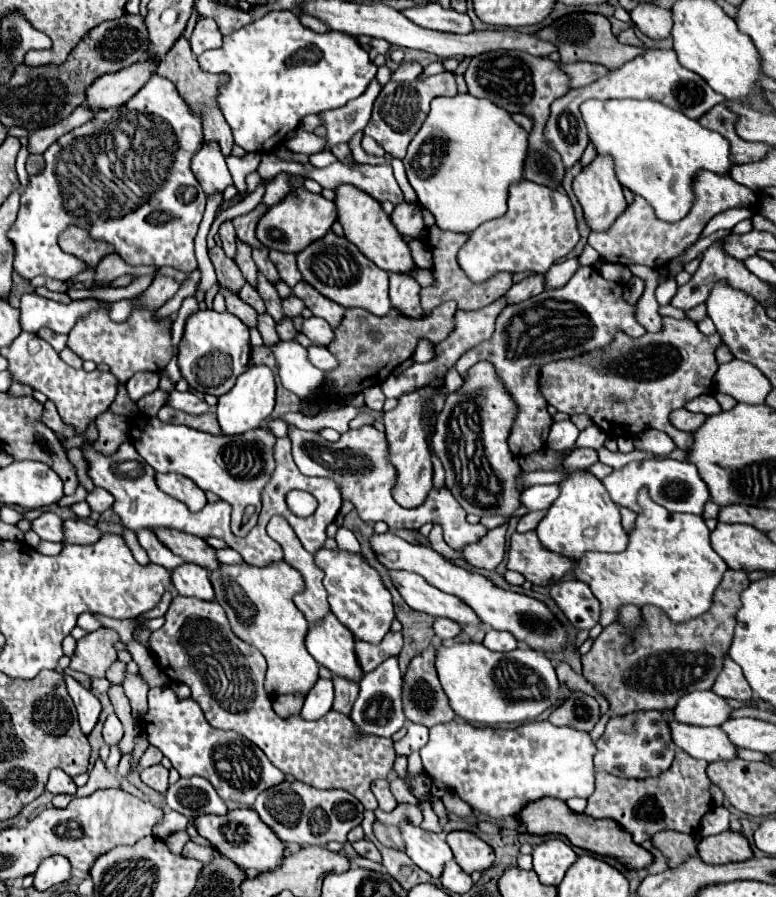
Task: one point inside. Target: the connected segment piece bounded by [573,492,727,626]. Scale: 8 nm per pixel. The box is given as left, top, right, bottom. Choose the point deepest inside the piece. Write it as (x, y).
(669, 563)

